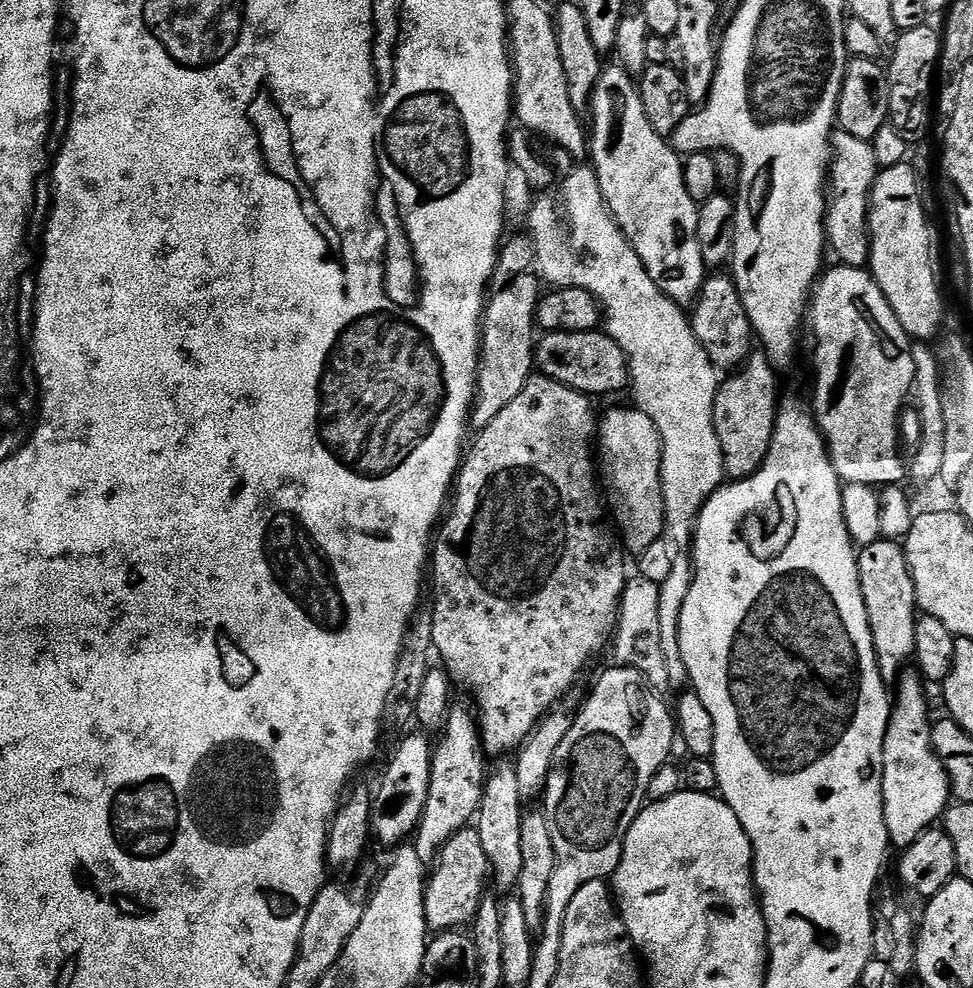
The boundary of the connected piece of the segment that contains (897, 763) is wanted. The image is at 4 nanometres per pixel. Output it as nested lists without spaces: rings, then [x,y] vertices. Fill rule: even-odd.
[[[908,670],[899,677],[900,689],[894,692],[894,707],[888,718],[888,729],[884,739],[884,769],[882,770],[882,798],[888,839],[897,849],[909,848],[922,833],[941,819],[950,807],[952,785],[948,783],[948,772],[936,751],[932,749],[932,724],[928,720],[928,700],[924,697],[926,684],[915,671]]]

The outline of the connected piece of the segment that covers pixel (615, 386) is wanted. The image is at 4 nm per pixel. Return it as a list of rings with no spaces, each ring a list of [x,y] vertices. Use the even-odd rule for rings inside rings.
[[[607,331],[550,332],[539,337],[535,367],[539,375],[564,384],[585,396],[599,398],[629,387],[628,356],[608,337]]]

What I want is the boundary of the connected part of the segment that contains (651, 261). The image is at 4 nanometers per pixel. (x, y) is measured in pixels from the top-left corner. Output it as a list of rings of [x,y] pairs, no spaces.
[[[605,67],[592,91],[590,113],[590,167],[596,173],[600,193],[628,244],[638,254],[646,274],[674,303],[688,306],[700,295],[706,279],[706,265],[698,246],[698,201],[690,198],[684,181],[682,156],[665,137],[659,136],[646,118],[637,81],[623,68]]]

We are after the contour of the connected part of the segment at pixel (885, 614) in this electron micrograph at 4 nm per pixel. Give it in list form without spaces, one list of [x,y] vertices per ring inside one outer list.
[[[881,538],[870,546],[859,549],[856,565],[860,575],[862,598],[866,602],[866,614],[874,638],[876,661],[885,682],[892,682],[905,671],[904,663],[913,659],[914,630],[918,619],[916,591],[904,557],[904,549],[897,541],[895,544],[892,540]]]

